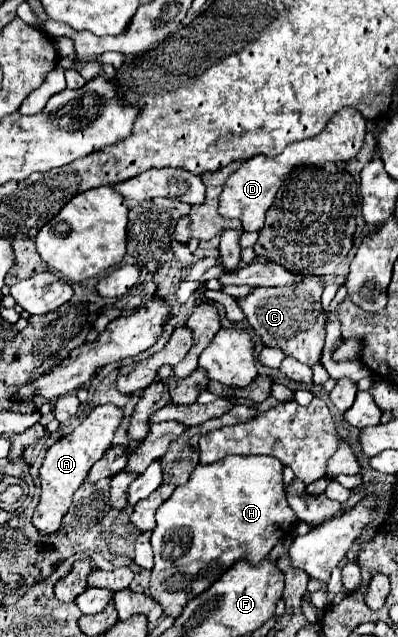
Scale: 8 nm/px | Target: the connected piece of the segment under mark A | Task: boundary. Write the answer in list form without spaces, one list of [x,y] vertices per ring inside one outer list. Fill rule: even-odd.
[[[112,403],[106,405],[98,405],[92,409],[92,413],[68,435],[60,437],[46,453],[46,459],[40,467],[40,487],[42,487],[42,495],[40,495],[40,503],[34,511],[32,523],[34,527],[42,533],[52,533],[58,531],[62,517],[68,513],[70,505],[72,505],[72,495],[76,493],[76,489],[84,483],[90,467],[108,451],[108,447],[112,445],[114,433],[120,427],[124,419],[124,411]]]

